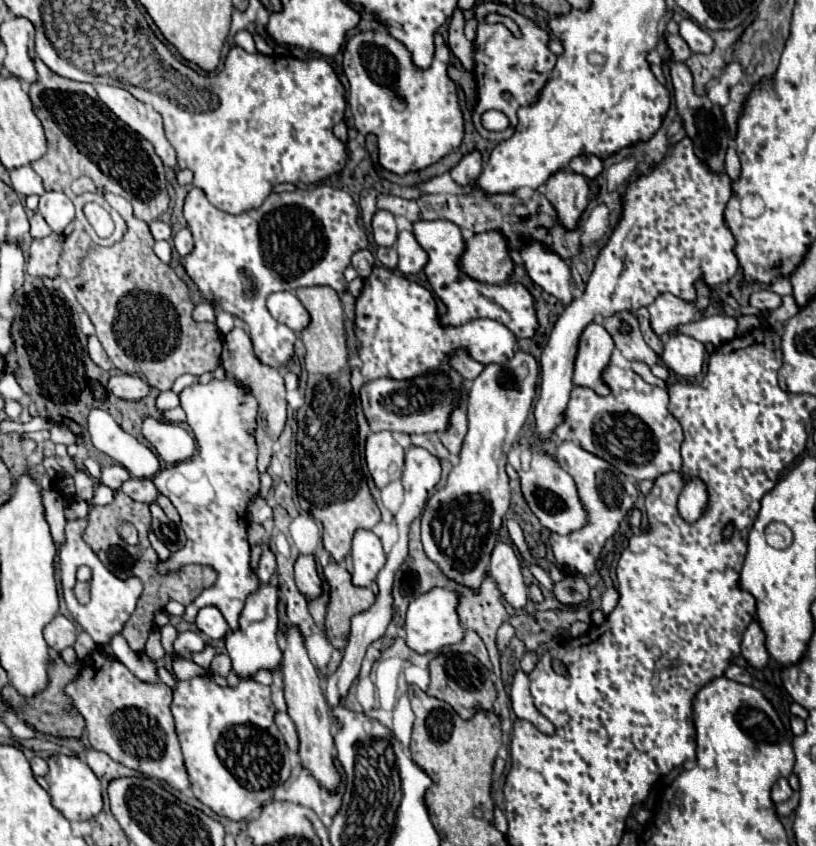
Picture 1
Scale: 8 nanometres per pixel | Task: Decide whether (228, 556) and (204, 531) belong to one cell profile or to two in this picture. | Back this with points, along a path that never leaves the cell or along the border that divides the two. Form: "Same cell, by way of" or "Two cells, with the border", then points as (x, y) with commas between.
Same cell, by way of (225, 548)

